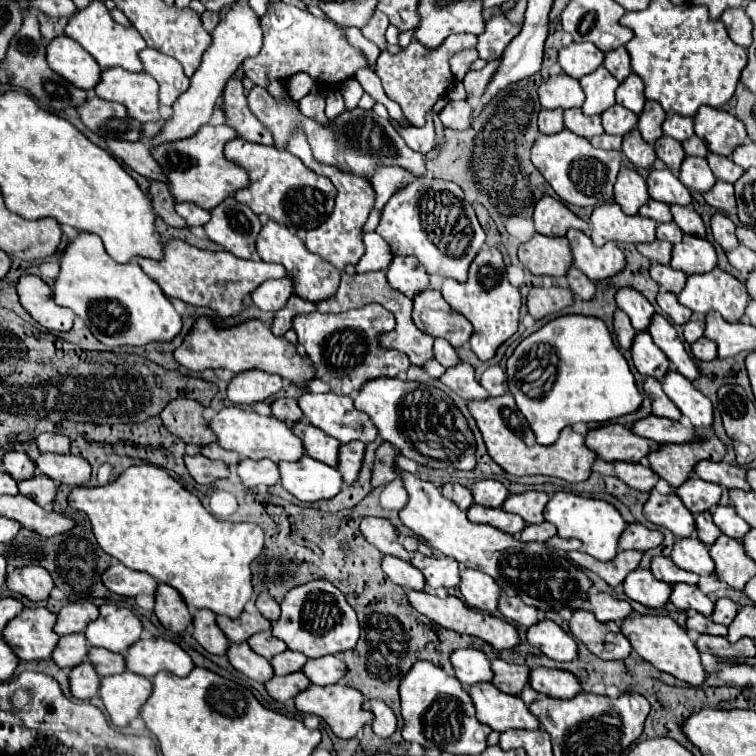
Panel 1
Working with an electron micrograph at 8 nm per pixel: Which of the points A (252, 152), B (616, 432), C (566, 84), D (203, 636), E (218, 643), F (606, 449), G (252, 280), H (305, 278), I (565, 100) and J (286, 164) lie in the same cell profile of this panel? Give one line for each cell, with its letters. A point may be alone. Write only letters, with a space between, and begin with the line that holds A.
A J
B F
C I
D E
G
H

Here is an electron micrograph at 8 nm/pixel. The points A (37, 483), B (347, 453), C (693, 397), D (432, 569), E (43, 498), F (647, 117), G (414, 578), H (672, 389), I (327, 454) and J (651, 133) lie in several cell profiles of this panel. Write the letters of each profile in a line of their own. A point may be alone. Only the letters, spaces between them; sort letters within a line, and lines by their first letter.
A E
B
C H
D
F J
G
I

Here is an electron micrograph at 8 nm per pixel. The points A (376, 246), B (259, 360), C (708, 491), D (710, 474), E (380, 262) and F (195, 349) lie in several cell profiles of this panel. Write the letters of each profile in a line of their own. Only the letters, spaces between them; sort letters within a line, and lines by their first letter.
A E
B F
C
D

